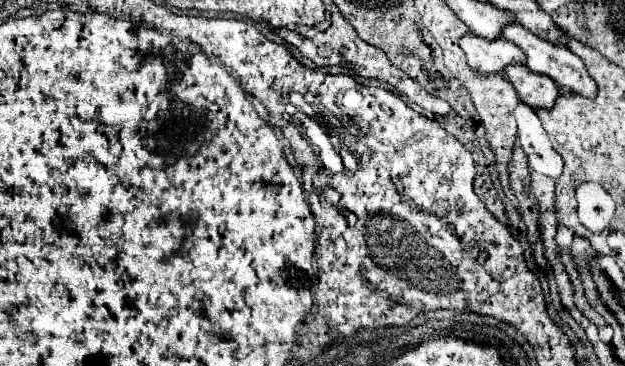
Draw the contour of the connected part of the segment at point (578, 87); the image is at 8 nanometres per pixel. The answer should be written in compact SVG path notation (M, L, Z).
M509 24L505 30L503 30L503 38L507 38L509 42L517 44L525 56L527 56L527 68L535 74L543 74L543 76L549 76L553 78L565 92L575 92L575 94L581 94L585 98L595 98L597 96L597 84L595 80L591 80L583 60L579 56L575 56L569 48L563 48L563 46L557 46L557 44L551 44L539 36L535 36L533 32L529 32L527 28L523 28L521 24Z

